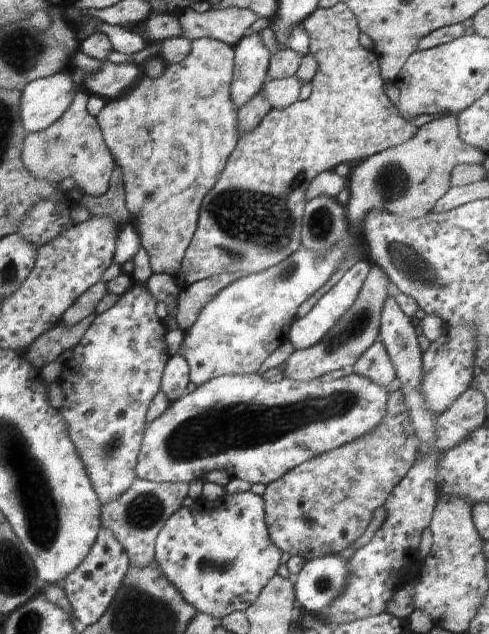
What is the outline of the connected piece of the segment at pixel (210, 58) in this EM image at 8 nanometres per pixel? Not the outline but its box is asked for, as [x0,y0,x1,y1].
[96,37,239,276]

